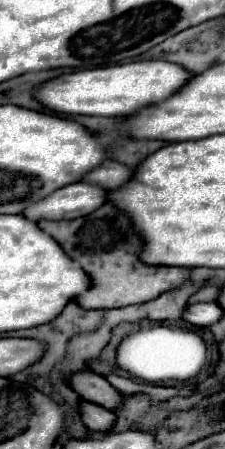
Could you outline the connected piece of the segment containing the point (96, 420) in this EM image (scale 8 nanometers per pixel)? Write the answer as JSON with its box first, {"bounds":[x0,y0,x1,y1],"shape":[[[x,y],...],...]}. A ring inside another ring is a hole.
{"bounds":[80,401,114,431],"shape":[[[88,401],[80,403],[80,415],[82,415],[82,423],[92,431],[106,431],[114,423],[114,413],[110,409],[104,409]]]}

